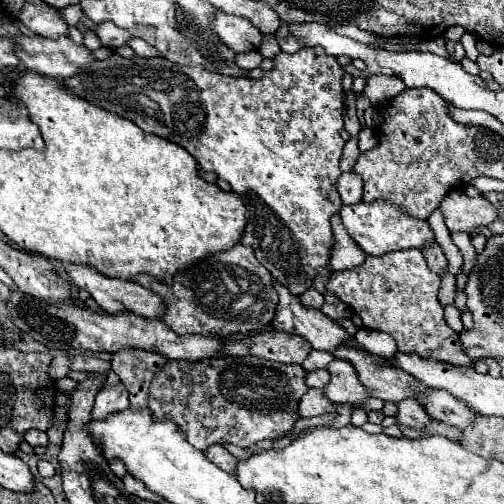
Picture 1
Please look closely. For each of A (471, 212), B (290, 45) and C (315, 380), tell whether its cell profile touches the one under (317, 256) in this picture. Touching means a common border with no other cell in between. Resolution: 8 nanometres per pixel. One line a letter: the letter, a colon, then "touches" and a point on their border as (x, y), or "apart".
A: apart
B: touches (292, 52)
C: apart

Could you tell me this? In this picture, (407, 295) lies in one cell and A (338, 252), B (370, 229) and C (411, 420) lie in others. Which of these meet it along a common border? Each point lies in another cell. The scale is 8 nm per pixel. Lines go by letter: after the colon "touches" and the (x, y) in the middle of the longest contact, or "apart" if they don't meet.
A: touches (352, 267)
B: touches (393, 250)
C: apart

